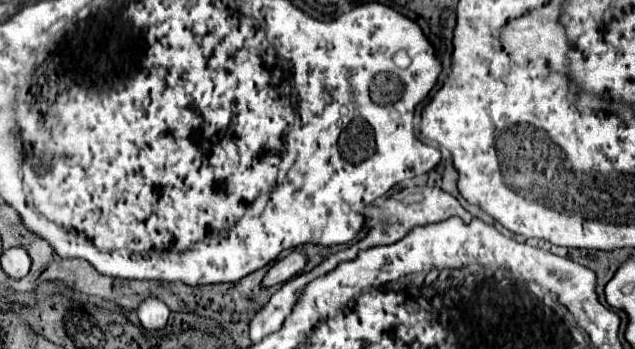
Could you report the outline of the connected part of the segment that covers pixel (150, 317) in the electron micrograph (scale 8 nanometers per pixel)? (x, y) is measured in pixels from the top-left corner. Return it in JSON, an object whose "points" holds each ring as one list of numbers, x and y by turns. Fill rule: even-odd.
{"points":[[149,297,149,299,145,299,145,301,139,305,137,315,139,315,141,325,143,325,147,331,155,333,155,331,161,331,161,329,167,325,169,307,167,307,163,301]]}

